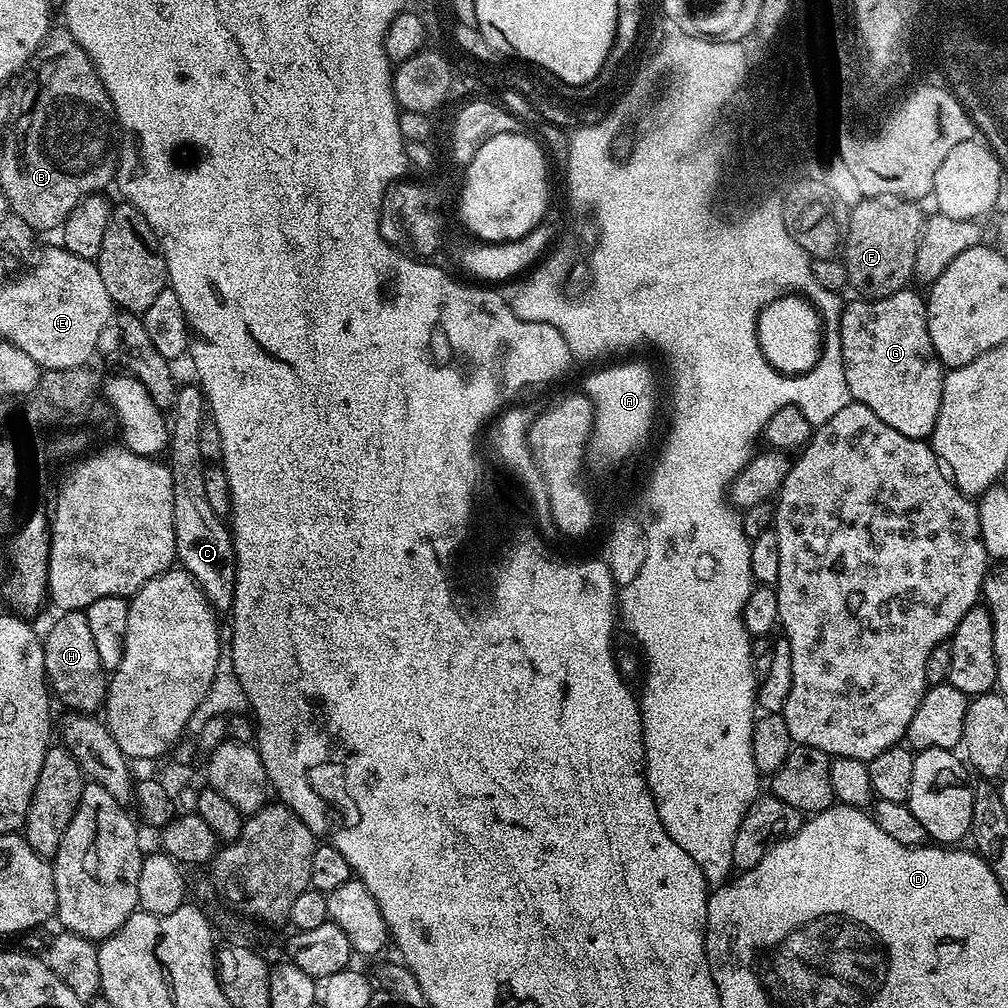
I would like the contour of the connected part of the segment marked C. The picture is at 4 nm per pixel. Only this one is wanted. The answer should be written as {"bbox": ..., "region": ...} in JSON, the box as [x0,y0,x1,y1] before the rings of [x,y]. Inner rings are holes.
{"bbox":[170,383,236,614],"region":[[[195,383],[183,385],[170,411],[170,467],[174,482],[174,538],[179,567],[198,582],[202,594],[220,614],[232,611],[236,589],[236,555],[229,525],[206,498],[206,461],[200,449],[200,435],[206,419],[204,393]]]}

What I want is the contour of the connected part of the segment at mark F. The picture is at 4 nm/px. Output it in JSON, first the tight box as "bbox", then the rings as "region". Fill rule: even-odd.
{"bbox":[842,199,925,301],"region":[[[897,199],[895,202],[886,200],[880,204],[863,204],[856,206],[848,215],[849,226],[843,233],[842,263],[850,288],[861,297],[871,301],[881,300],[895,292],[905,291],[909,287],[908,280],[913,279],[914,254],[918,250],[920,231],[924,229],[925,213],[920,213],[921,205],[911,200]]]}

